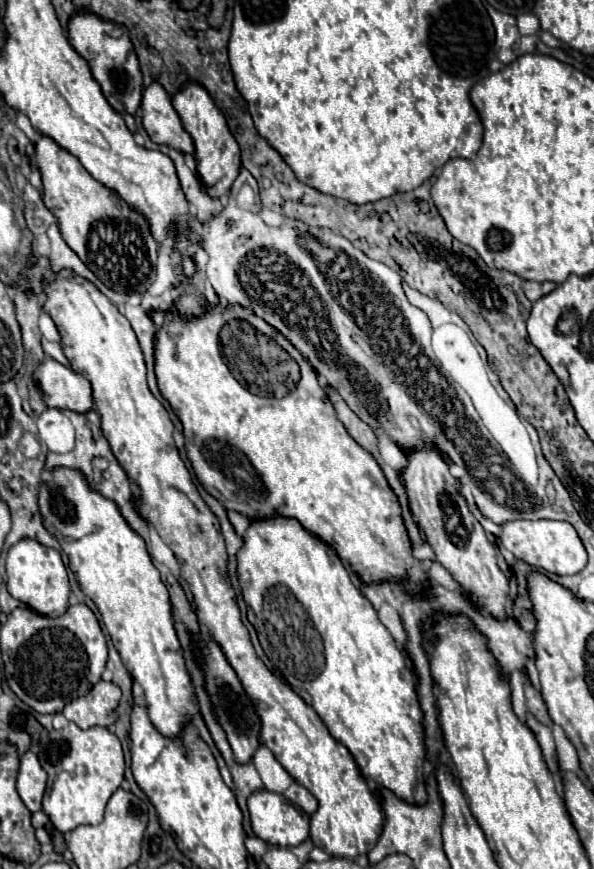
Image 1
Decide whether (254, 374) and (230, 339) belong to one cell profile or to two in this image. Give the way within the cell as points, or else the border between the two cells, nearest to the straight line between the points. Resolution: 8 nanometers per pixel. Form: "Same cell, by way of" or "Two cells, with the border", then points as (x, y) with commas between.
Same cell, by way of (244, 357)

